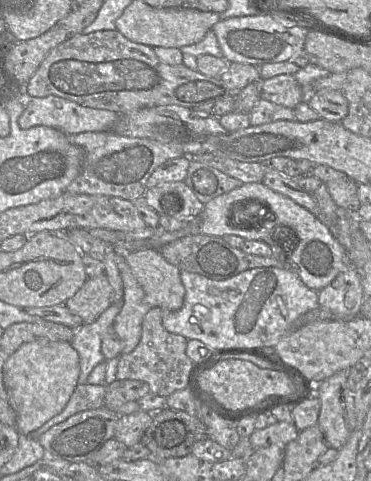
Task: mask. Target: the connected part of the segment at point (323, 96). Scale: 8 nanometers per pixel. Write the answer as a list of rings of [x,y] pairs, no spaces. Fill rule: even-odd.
[[[337,90],[314,92],[304,101],[319,114],[321,119],[330,122],[341,122],[348,114],[348,100]]]

